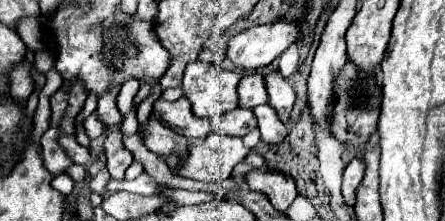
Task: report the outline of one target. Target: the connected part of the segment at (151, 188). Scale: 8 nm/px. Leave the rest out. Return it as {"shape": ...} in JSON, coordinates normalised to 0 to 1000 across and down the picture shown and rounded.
{"shape":[[[328,778],[319,783],[308,810],[297,819],[279,814],[276,824],[245,814],[240,837],[245,873],[261,873],[267,864],[285,864],[321,887],[346,882],[355,873],[353,828]]]}

